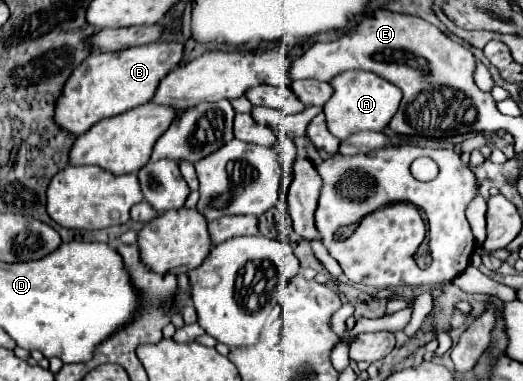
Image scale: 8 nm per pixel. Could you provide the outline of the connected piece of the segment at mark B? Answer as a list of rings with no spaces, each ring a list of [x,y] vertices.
[[[156,42],[124,52],[102,52],[84,60],[64,86],[64,92],[56,104],[56,124],[76,136],[104,118],[118,116],[140,104],[146,104],[156,94],[160,80],[174,70],[184,58],[184,44],[180,42]]]

